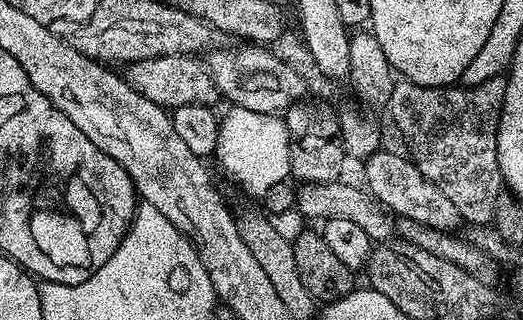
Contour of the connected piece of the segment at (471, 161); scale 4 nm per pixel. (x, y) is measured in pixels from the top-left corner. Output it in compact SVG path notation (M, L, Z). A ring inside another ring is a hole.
M503 75L466 87L459 83L441 87L421 87L412 81L399 79L395 82L389 102L391 121L411 143L409 153L421 175L437 183L437 187L441 187L441 191L445 191L445 195L453 199L453 203L466 220L468 217L479 225L490 226L494 222L497 195L505 192L497 159L497 135L506 86L507 78Z

